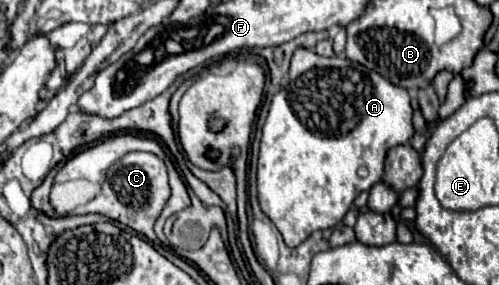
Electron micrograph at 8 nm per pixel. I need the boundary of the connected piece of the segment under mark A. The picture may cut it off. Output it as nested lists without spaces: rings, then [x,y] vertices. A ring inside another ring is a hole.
[[[311,49],[295,51],[289,69],[289,85],[273,97],[263,125],[257,171],[261,211],[281,231],[289,247],[299,245],[317,229],[335,227],[353,205],[353,199],[381,181],[385,153],[395,145],[407,143],[415,133],[411,113],[407,89],[391,85],[379,73],[347,57],[321,57]],[[359,167],[367,169],[367,177],[357,175]]]

